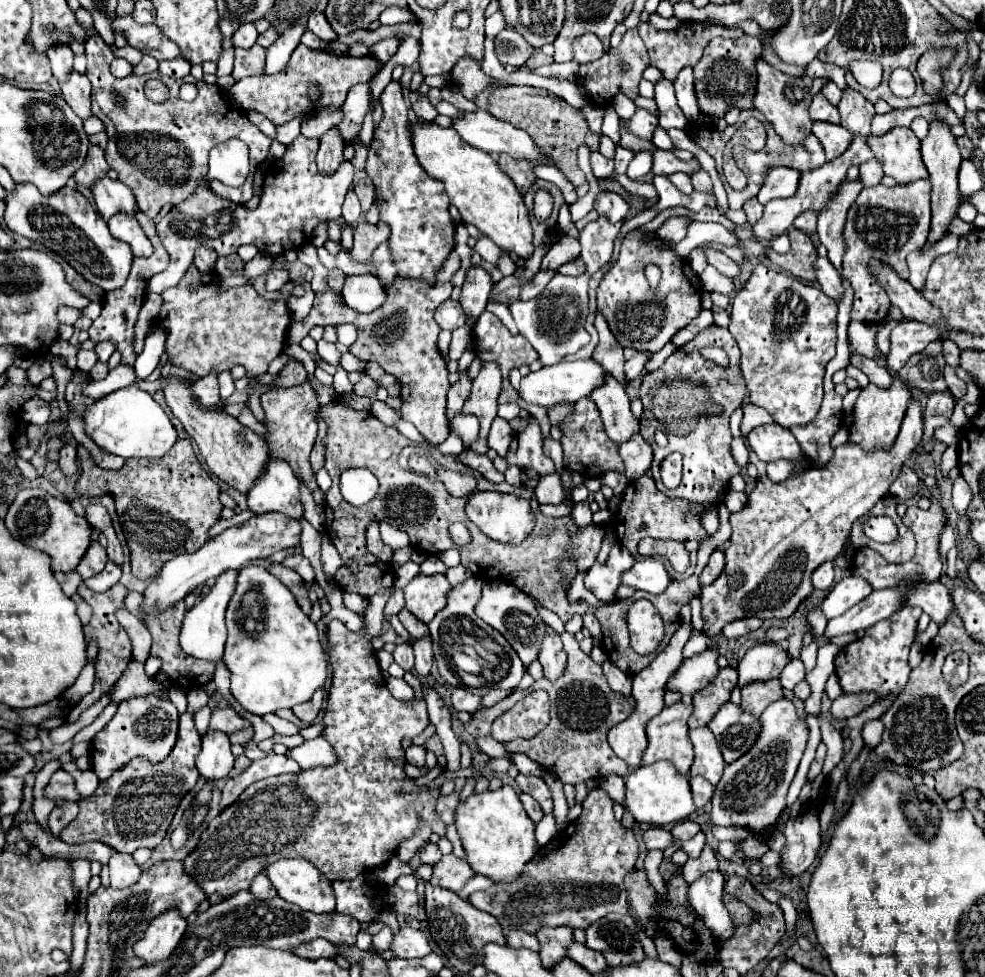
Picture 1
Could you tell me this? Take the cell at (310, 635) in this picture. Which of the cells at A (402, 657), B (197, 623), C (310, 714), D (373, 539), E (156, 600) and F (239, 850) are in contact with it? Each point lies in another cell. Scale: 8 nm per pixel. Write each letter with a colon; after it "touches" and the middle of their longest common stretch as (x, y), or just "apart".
A: apart
B: touches (225, 613)
C: touches (308, 700)
D: apart
E: touches (248, 563)
F: touches (327, 654)

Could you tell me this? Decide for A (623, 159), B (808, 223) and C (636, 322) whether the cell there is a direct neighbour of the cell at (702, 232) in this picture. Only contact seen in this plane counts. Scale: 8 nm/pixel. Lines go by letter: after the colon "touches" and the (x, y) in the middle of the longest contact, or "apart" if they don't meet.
A: apart
B: apart
C: touches (668, 248)

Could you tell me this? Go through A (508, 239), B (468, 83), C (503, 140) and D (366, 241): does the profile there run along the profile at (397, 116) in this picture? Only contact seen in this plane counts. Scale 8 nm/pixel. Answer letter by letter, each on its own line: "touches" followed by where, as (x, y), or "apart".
A: touches (425, 170)
B: apart
C: apart
D: touches (389, 228)

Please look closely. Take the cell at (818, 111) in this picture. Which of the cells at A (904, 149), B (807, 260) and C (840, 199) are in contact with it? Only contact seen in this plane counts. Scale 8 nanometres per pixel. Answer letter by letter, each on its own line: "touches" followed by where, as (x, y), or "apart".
A: apart
B: apart
C: apart

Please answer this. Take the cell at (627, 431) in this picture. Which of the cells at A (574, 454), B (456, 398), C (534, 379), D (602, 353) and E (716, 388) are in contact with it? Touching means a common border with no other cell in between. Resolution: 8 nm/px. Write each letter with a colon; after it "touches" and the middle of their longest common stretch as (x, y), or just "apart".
A: touches (602, 421)
B: apart
C: touches (598, 388)
D: touches (618, 381)
E: touches (639, 425)

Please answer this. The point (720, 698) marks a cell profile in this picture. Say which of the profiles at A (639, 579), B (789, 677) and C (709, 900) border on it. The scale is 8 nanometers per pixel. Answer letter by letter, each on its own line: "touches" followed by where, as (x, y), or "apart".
A: apart
B: apart
C: apart

